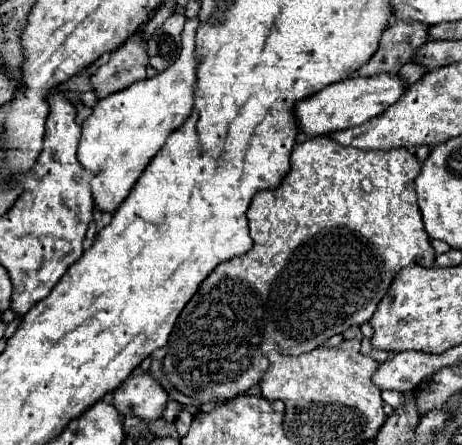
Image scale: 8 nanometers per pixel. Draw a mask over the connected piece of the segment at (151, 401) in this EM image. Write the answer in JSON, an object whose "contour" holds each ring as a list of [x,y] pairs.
{"contour":[[[139,373],[127,379],[113,393],[113,405],[121,415],[133,413],[143,421],[161,419],[167,399],[163,387],[149,373]]]}

